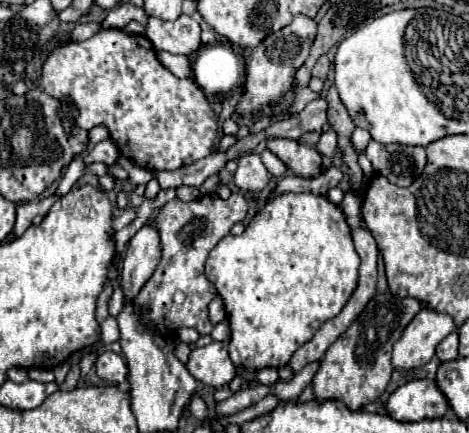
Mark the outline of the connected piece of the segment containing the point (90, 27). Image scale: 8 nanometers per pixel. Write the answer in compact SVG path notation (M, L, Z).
M76 24L76 28L72 30L72 40L74 42L82 42L92 38L102 26L100 24Z

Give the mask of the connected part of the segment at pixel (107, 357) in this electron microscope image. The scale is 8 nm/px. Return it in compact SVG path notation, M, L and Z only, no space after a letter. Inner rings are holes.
M102 352L96 360L96 374L108 384L124 384L128 380L128 366L116 352Z

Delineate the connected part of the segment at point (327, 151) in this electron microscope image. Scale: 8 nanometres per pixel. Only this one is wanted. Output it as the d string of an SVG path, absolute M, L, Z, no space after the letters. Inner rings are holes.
M336 132L320 134L318 146L324 148L324 156L334 156L334 150L336 150Z

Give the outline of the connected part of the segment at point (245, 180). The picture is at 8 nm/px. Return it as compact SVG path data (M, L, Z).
M250 152L238 158L238 170L234 174L234 182L240 190L244 192L262 190L268 184L268 180L270 180L270 174L258 154Z

